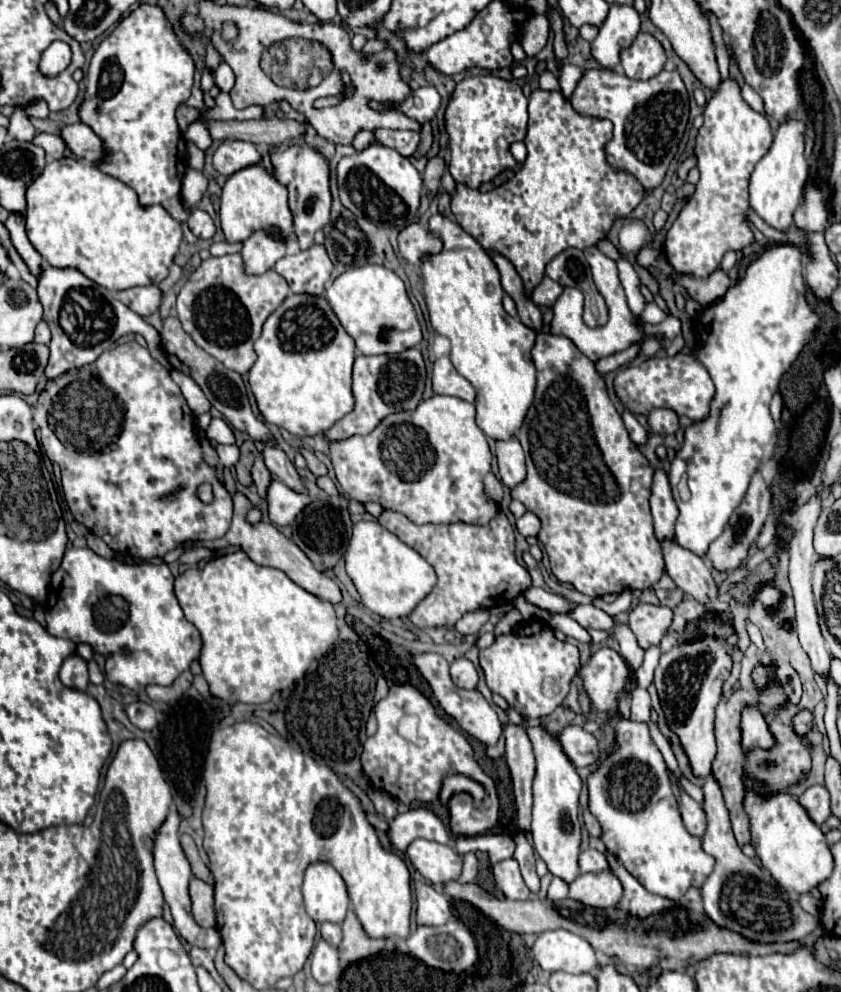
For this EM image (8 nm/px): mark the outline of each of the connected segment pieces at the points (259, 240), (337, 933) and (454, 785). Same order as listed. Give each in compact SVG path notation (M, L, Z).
M256 231L250 239L242 243L242 259L244 271L248 275L260 275L274 267L278 259L286 253L286 245L282 239L276 237L274 231Z
M322 923L320 935L322 935L322 939L326 939L326 943L330 943L332 947L338 947L338 943L342 941L342 929L340 929L340 925L336 925L336 923Z
M451 775L446 778L443 783L443 787L440 792L440 803L447 805L448 799L452 797L452 793L469 792L473 795L474 805L480 807L485 797L485 791L483 787L475 781L461 775Z

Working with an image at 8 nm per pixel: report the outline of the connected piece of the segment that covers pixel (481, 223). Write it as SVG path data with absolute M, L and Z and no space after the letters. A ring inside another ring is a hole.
M534 89L528 97L528 127L524 145L528 149L526 161L516 175L492 191L478 191L456 183L450 199L454 219L470 233L484 249L498 251L512 261L518 275L524 279L526 293L530 293L544 277L546 265L564 249L586 249L606 239L614 219L628 217L644 199L646 189L626 171L618 171L606 163L606 143L612 139L612 123L608 119L594 119L574 111L570 99L562 91Z

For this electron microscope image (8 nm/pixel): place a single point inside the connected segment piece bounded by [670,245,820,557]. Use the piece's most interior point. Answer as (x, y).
(768, 321)

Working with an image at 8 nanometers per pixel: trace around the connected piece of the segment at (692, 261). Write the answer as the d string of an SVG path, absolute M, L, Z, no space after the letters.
M724 79L706 103L704 125L696 137L700 181L666 235L664 253L676 271L706 277L716 269L726 251L740 251L754 241L744 215L748 207L748 179L772 141L770 121L742 99L740 85L734 79Z

